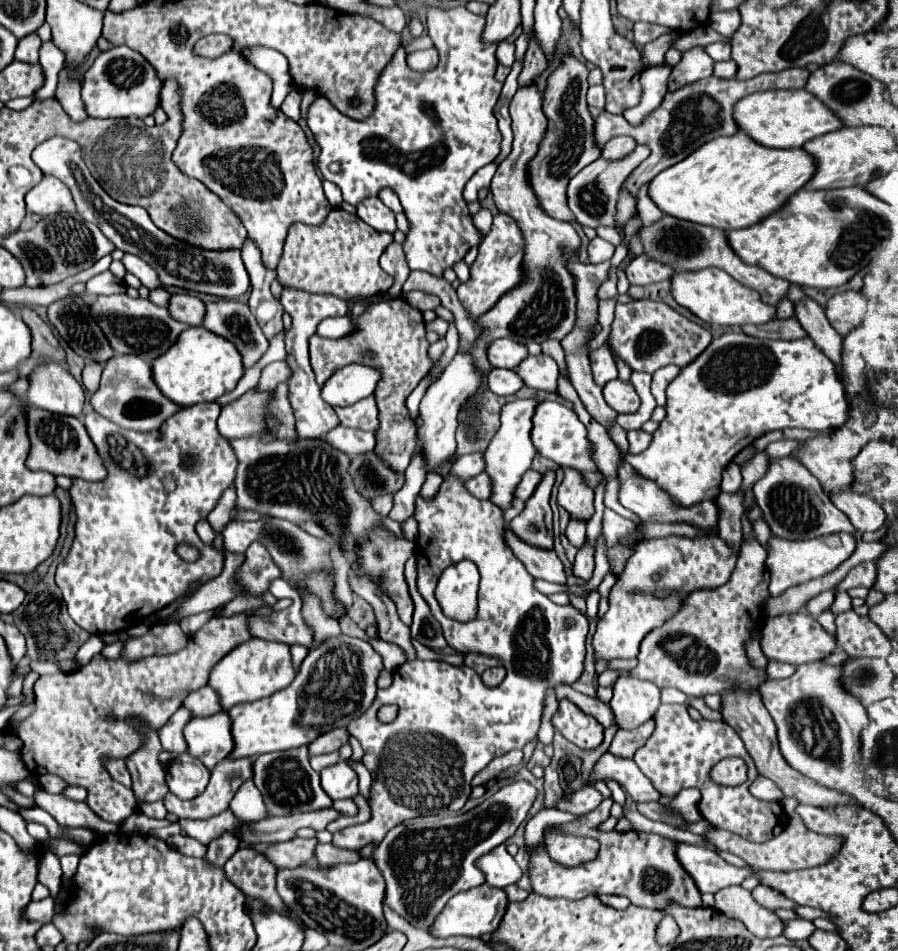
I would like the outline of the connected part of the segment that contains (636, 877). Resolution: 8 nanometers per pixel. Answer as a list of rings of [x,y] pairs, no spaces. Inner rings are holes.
[[[607,797],[595,811],[581,815],[571,823],[553,827],[559,833],[575,835],[575,837],[593,837],[601,843],[597,857],[593,861],[587,861],[587,865],[577,865],[577,869],[565,869],[565,865],[557,865],[557,861],[551,859],[547,853],[545,839],[537,845],[535,851],[531,851],[527,873],[529,873],[533,893],[539,893],[549,899],[553,897],[583,899],[587,895],[611,893],[611,895],[625,895],[633,905],[643,905],[651,909],[661,909],[667,901],[675,901],[683,907],[699,907],[701,893],[695,887],[693,879],[679,865],[675,857],[675,841],[653,833],[641,833],[641,831],[627,831],[627,833],[597,831],[597,825],[609,817],[611,803],[613,797]]]

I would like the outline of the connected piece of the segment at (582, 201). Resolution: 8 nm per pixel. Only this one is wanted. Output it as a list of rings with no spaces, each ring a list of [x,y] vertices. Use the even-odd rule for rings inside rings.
[[[635,147],[623,159],[607,161],[607,159],[599,157],[589,167],[581,169],[579,175],[575,175],[573,181],[569,181],[569,205],[571,205],[571,211],[575,213],[579,225],[587,225],[593,229],[597,229],[599,225],[615,225],[613,215],[617,213],[619,189],[621,189],[623,181],[629,177],[629,173],[647,157],[649,157],[647,147]]]

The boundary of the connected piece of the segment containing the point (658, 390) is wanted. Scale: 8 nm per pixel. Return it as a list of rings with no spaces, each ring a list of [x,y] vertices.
[[[667,365],[667,367],[661,367],[659,371],[653,373],[653,383],[651,383],[651,393],[657,401],[657,405],[665,405],[665,389],[667,385],[677,377],[679,373],[679,367],[675,365]]]

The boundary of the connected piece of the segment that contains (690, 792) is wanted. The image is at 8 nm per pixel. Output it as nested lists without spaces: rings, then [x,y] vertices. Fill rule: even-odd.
[[[689,787],[689,789],[679,791],[677,797],[675,797],[675,801],[669,803],[669,807],[671,807],[671,811],[673,809],[683,811],[681,813],[683,817],[687,817],[687,819],[691,819],[691,821],[697,823],[701,819],[701,813],[697,809],[699,807],[699,799],[701,799],[701,791],[697,787]]]

